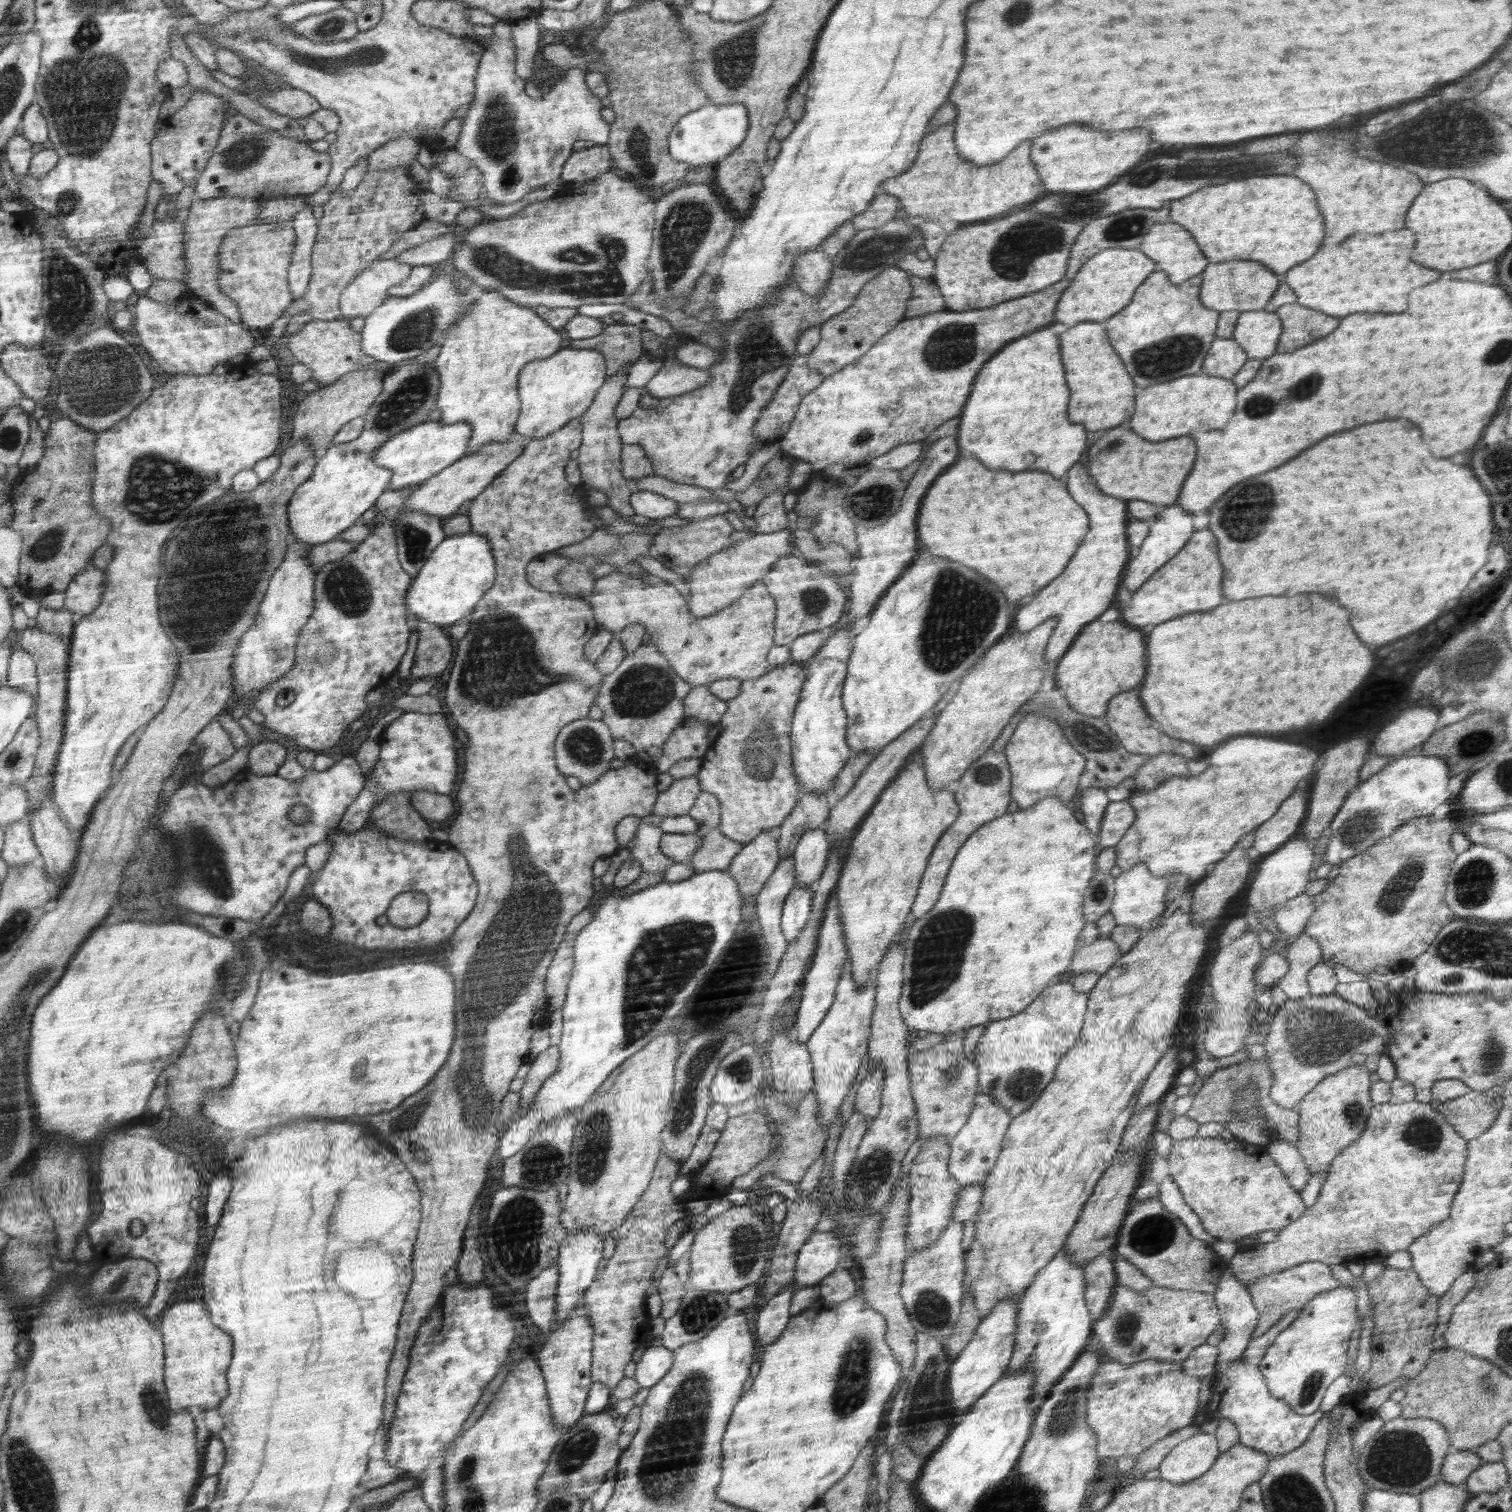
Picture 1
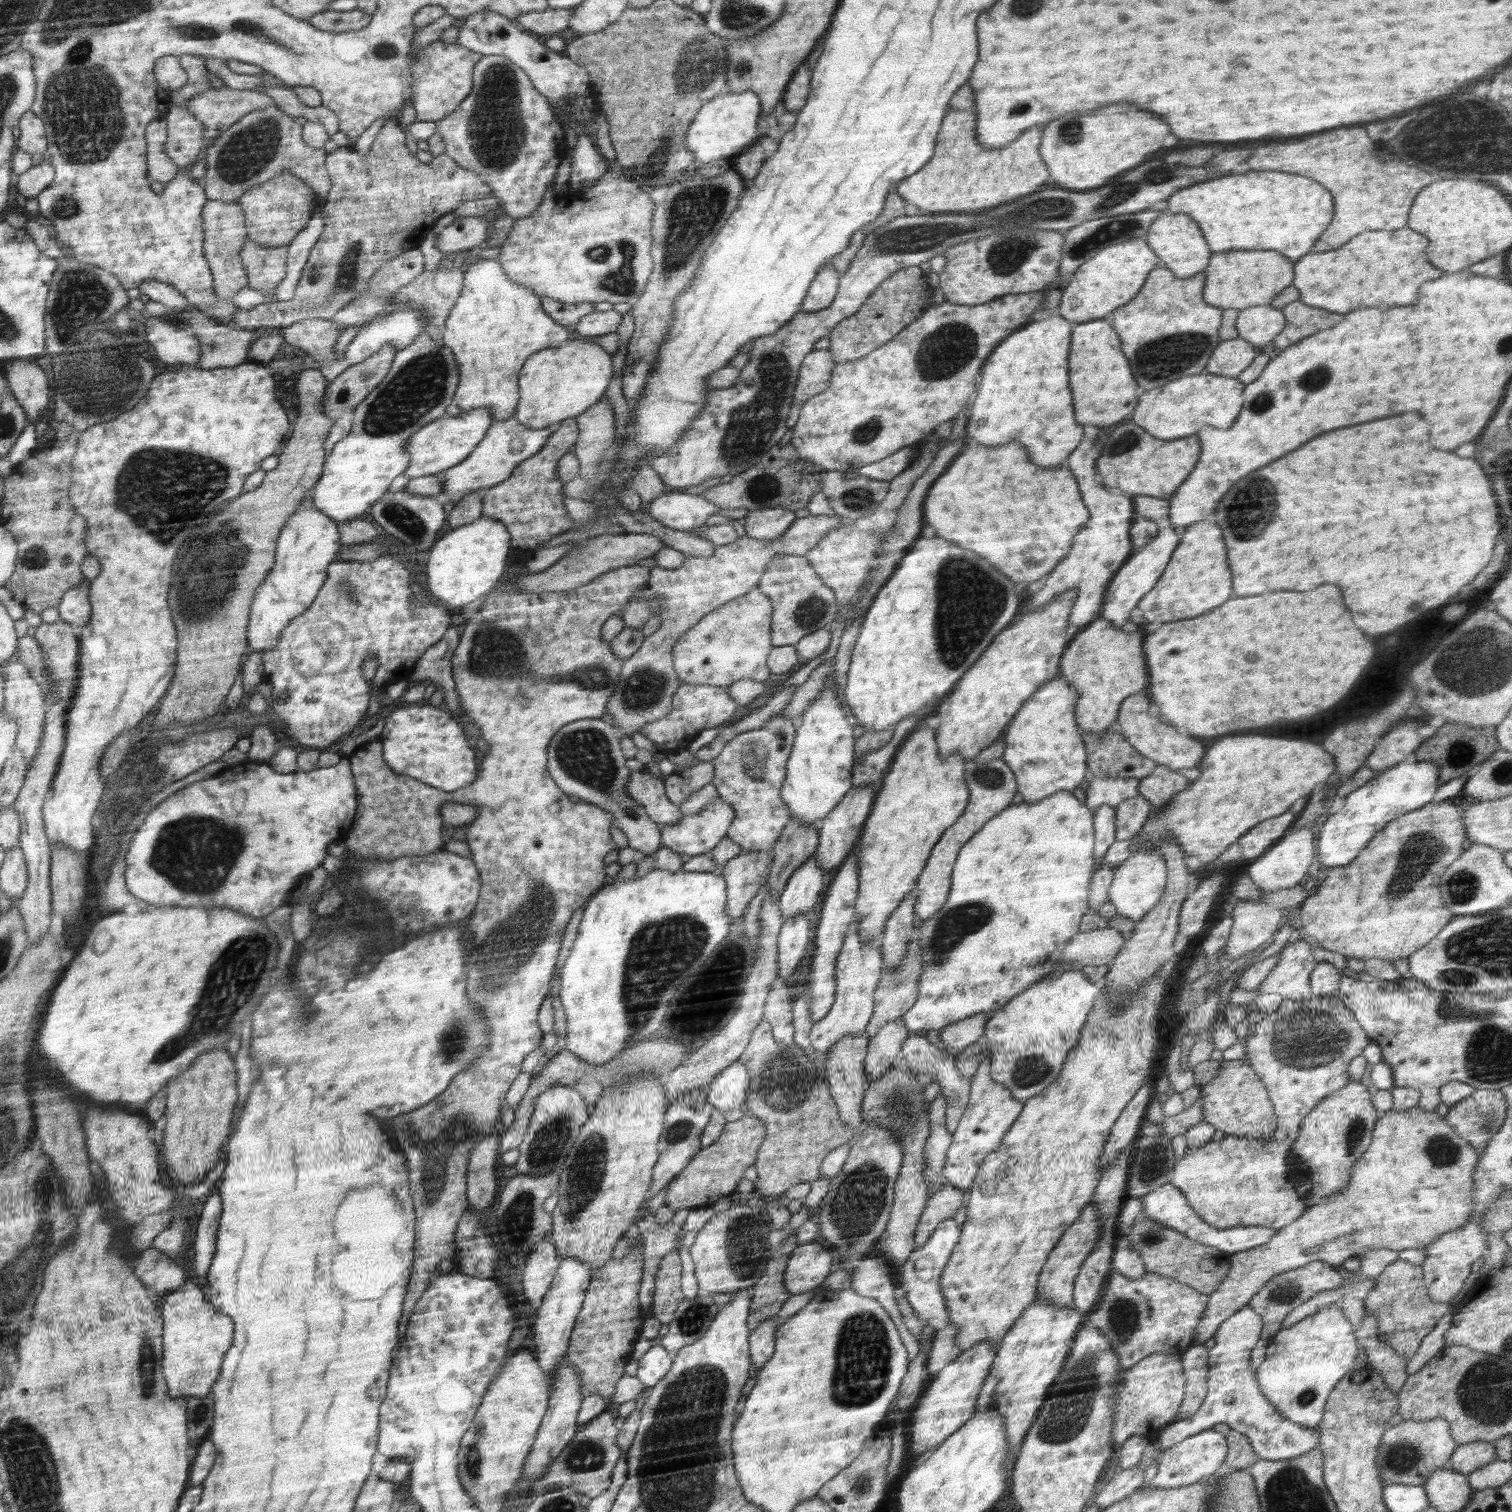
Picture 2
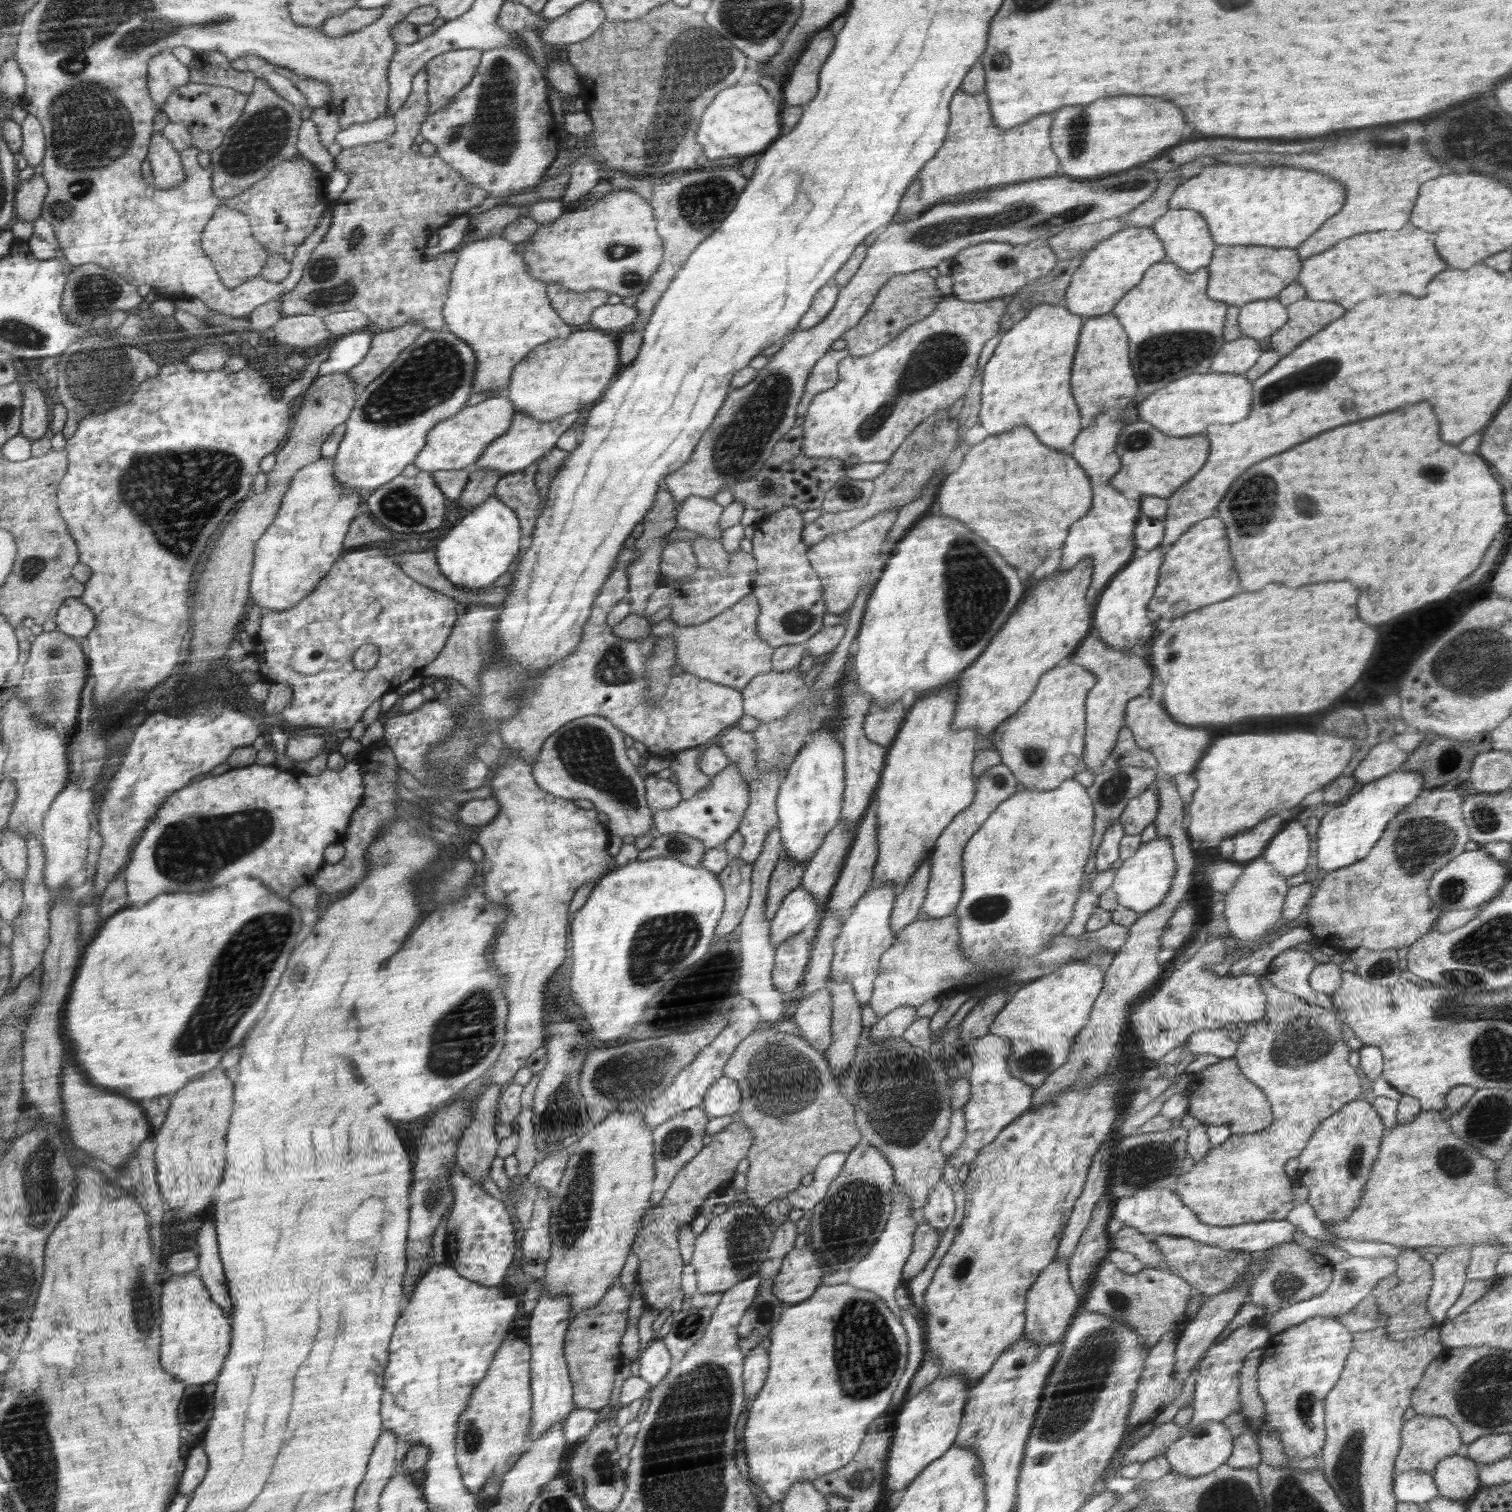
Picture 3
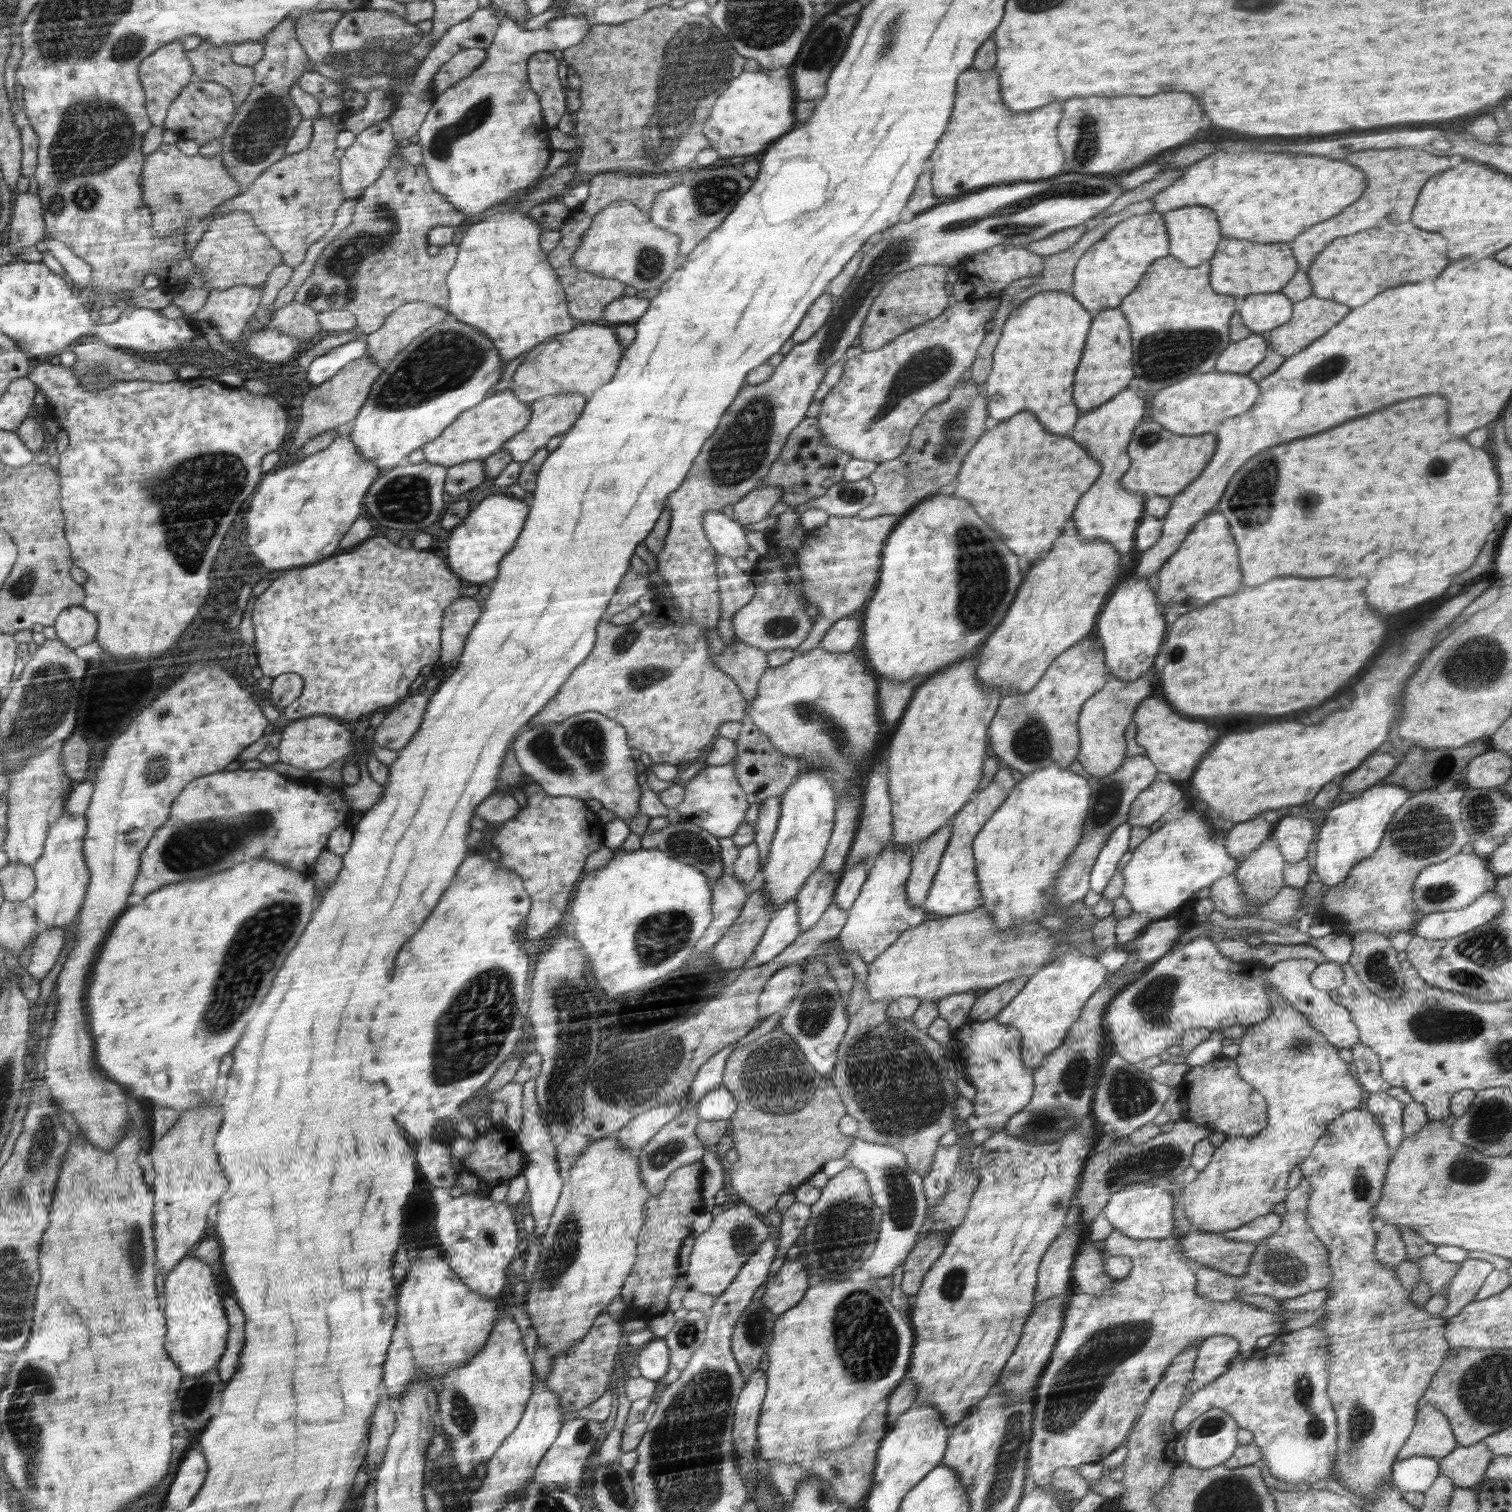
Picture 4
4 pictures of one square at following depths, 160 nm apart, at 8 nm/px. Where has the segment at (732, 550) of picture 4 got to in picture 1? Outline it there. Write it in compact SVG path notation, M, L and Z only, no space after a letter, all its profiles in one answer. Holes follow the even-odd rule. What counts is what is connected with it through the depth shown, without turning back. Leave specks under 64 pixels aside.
M633 489L630 498L635 514L641 514L651 519L674 516L679 509L679 503L654 492Z

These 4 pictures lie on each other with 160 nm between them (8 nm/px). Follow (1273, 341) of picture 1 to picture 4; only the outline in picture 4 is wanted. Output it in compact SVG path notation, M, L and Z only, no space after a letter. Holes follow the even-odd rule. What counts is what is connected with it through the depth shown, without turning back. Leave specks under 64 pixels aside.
M1280 291L1264 292L1239 299L1238 312L1253 333L1261 333L1286 324L1291 319L1293 304Z

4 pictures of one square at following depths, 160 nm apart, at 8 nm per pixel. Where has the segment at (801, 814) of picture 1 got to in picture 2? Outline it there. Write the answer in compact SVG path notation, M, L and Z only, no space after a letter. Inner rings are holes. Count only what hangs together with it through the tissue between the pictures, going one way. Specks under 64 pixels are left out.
M791 819L770 850L774 860L768 880L770 891L780 895L790 876L815 854L818 843L819 829L816 826Z

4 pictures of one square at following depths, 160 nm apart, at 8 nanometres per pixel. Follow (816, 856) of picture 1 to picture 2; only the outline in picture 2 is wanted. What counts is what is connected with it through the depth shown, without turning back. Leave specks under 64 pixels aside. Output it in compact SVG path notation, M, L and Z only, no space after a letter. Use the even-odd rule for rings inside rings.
M814 854L790 876L785 889L780 894L781 924L795 916L810 912L810 908L818 902L822 884L824 884L824 872L820 870Z

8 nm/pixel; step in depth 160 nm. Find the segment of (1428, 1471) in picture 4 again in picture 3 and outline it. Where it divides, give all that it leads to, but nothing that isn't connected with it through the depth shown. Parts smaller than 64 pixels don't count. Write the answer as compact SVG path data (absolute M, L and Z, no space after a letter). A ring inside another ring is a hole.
M1396 1472L1393 1482L1393 1493L1397 1502L1413 1502L1422 1506L1439 1496L1434 1485L1433 1472Z

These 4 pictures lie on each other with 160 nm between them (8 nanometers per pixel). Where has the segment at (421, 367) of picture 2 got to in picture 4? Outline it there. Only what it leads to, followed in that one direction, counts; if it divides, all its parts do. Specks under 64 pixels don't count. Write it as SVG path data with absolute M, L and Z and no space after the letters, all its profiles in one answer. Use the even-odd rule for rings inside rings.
M448 315L447 319L423 332L387 364L367 396L367 402L356 415L349 436L365 460L373 462L380 474L387 473L406 463L411 452L440 436L464 411L482 403L493 393L505 367L495 345L483 332Z

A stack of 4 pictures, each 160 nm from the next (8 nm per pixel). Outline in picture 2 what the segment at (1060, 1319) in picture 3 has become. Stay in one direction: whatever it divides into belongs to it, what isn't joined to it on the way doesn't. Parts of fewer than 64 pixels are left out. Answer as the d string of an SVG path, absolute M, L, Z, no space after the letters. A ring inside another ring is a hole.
M1090 1203L1082 1209L1078 1220L1068 1227L1056 1247L1052 1250L1047 1261L1042 1268L1042 1273L1038 1277L1036 1299L1048 1301L1057 1307L1075 1307L1073 1304L1073 1285L1078 1277L1078 1272L1084 1260L1094 1251L1098 1243L1098 1233L1100 1233L1100 1218L1098 1218L1098 1209L1090 1206Z

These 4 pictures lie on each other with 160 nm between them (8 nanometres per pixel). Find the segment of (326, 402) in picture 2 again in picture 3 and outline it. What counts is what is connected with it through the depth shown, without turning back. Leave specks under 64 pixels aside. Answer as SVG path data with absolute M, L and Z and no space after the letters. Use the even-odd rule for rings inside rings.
M414 321L390 331L375 333L371 350L363 362L347 371L347 376L354 381L356 390L362 392L372 381L376 381L424 331L424 325L420 321Z

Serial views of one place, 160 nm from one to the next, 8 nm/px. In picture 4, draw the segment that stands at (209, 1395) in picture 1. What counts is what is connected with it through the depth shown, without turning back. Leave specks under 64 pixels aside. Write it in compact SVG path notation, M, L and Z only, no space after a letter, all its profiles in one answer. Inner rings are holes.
M197 1258L181 1260L168 1273L164 1283L164 1296L168 1308L168 1356L180 1364L180 1372L187 1378L203 1374L219 1364L222 1354L227 1351L230 1335L230 1321L223 1305L223 1286L216 1268Z

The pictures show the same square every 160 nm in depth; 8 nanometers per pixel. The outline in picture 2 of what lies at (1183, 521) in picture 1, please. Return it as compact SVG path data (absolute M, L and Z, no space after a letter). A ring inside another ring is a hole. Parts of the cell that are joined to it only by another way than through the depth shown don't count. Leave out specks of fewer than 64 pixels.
M1166 526L1157 532L1156 538L1145 544L1138 552L1135 552L1129 559L1116 571L1111 583L1107 588L1100 617L1110 622L1116 628L1124 628L1124 624L1130 619L1131 610L1137 606L1140 599L1154 588L1160 575L1164 572L1166 565L1170 562L1172 553L1176 550L1180 542L1180 534L1176 532L1174 526Z

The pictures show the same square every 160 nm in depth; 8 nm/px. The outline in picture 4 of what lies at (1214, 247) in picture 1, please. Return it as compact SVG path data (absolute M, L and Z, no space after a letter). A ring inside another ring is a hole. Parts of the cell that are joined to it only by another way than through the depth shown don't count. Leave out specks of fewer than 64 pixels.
M1210 150L1204 160L1188 165L1176 182L1155 194L1155 211L1165 213L1188 206L1207 206L1216 213L1220 232L1224 237L1250 240L1259 244L1289 243L1306 228L1340 214L1344 208L1354 204L1366 188L1364 172L1346 162L1332 162L1324 156L1286 152L1248 152L1234 156L1228 152Z

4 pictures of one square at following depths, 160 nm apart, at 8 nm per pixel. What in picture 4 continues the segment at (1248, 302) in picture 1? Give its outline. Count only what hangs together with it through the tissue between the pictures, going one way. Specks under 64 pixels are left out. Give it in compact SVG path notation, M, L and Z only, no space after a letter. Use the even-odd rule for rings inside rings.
M1223 237L1211 264L1211 290L1218 294L1232 294L1238 299L1252 294L1279 292L1300 270L1289 243L1259 244L1250 240Z

